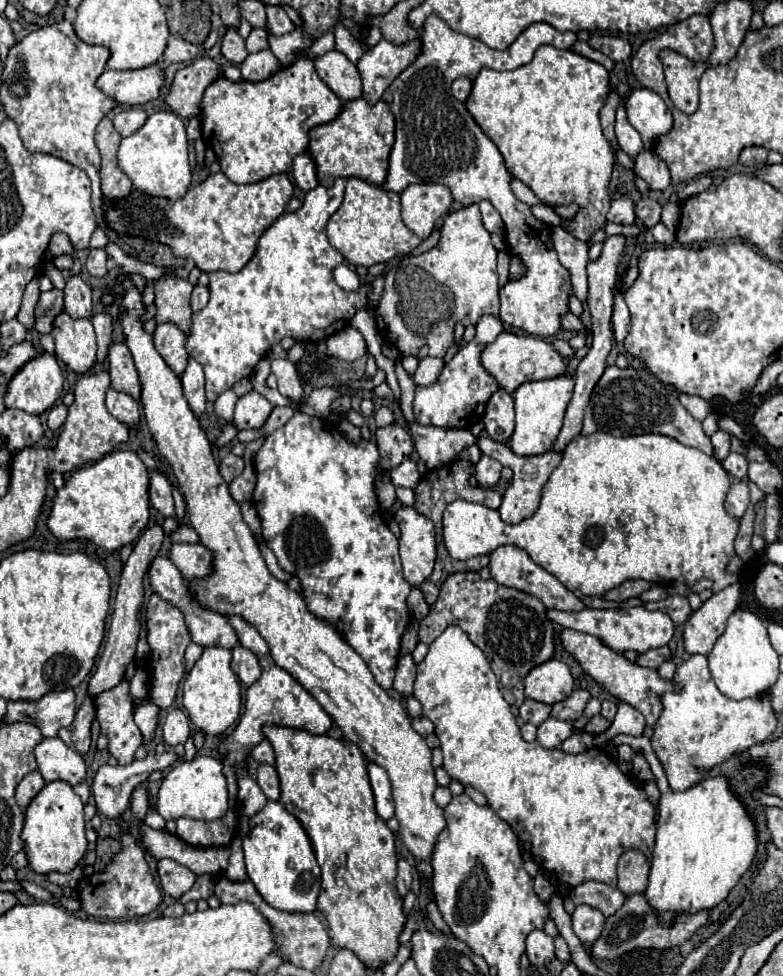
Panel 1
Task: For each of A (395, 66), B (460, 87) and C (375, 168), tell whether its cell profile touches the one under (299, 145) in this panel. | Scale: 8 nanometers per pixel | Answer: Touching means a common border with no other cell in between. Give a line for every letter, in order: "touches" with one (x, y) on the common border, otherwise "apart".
A: apart
B: apart
C: touches (322, 123)

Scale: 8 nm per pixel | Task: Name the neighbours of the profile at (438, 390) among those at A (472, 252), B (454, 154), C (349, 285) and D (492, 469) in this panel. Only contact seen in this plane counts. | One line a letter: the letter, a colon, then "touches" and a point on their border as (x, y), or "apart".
A: touches (485, 314)
B: touches (502, 321)
C: apart
D: apart

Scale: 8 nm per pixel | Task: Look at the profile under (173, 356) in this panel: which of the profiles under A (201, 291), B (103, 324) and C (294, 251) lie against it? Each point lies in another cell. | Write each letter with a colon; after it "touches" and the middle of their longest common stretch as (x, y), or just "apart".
A: apart
B: apart
C: touches (185, 348)

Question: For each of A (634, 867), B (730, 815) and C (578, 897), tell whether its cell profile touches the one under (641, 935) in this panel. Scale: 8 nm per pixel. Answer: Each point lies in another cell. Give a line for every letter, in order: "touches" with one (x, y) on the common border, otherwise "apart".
A: touches (635, 893)
B: touches (674, 919)
C: touches (617, 909)

